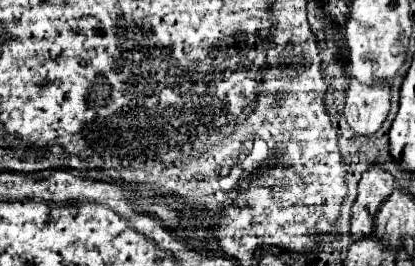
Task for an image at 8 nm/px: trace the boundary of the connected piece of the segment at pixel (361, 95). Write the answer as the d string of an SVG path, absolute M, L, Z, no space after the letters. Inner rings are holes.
M357 80L349 82L345 98L345 118L359 136L375 134L387 120L391 108L389 86L365 86Z

